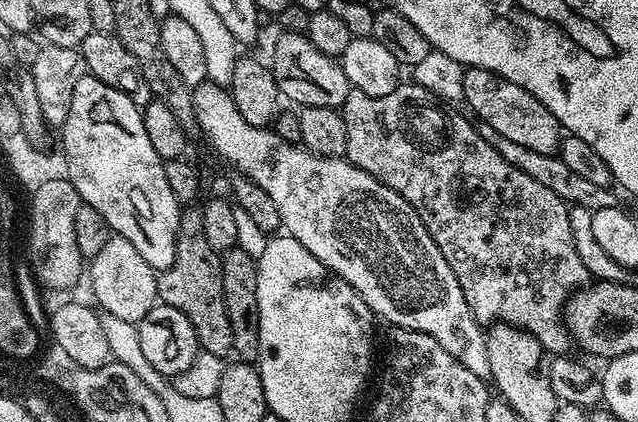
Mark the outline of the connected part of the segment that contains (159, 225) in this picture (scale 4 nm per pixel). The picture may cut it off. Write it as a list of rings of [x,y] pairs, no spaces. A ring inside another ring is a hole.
[[[87,74],[79,79],[74,89],[73,102],[69,116],[62,125],[64,145],[62,151],[69,160],[69,176],[78,190],[81,201],[98,210],[115,235],[126,238],[134,250],[150,262],[150,266],[163,270],[174,262],[176,253],[176,235],[180,229],[182,206],[174,198],[174,190],[166,182],[164,161],[154,150],[150,137],[146,134],[144,114],[141,105],[122,90],[108,86],[106,82]]]

